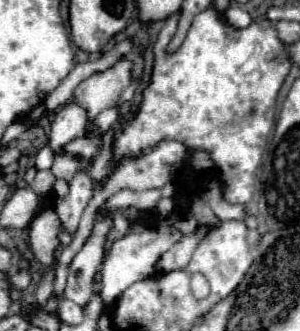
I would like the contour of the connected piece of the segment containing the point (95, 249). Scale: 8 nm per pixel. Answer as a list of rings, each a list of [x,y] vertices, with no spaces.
[[[105,217],[95,223],[89,239],[85,241],[83,249],[75,255],[71,267],[69,267],[69,279],[67,279],[67,289],[65,297],[79,303],[83,309],[91,301],[95,293],[93,285],[93,275],[103,263],[103,243],[111,227],[111,217]]]

